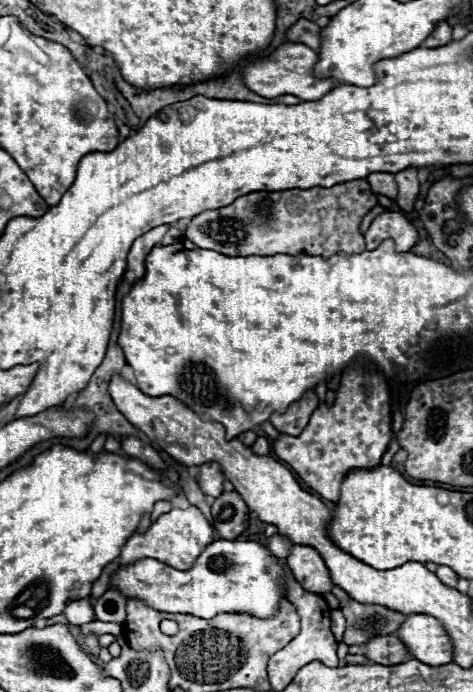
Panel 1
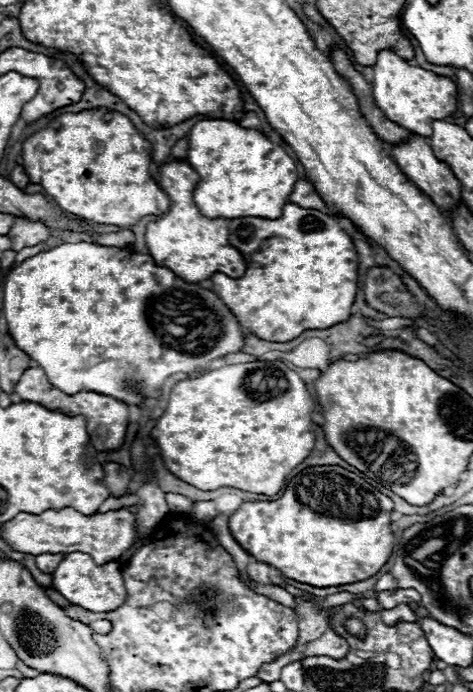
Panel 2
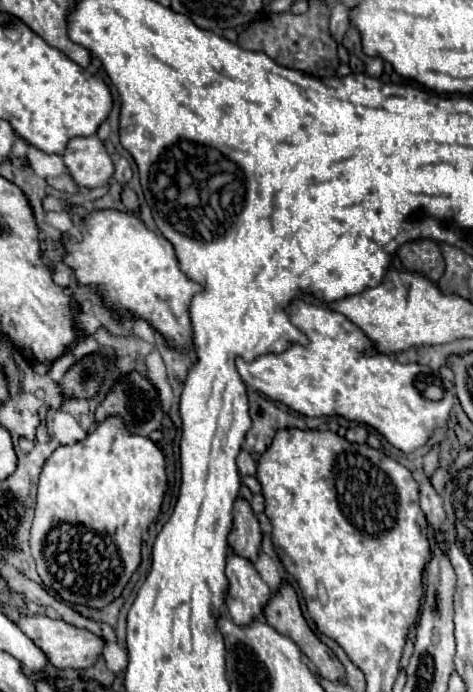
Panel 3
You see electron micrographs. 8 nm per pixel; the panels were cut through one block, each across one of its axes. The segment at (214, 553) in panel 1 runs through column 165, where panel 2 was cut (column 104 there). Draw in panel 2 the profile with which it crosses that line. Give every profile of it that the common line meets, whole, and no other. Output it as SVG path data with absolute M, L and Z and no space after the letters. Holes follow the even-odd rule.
M70 552L64 556L64 560L58 564L58 568L52 574L52 588L60 592L70 604L82 606L90 612L110 612L118 608L126 598L124 580L122 580L122 564L106 562L98 566L90 558L90 554L84 554L84 552Z

